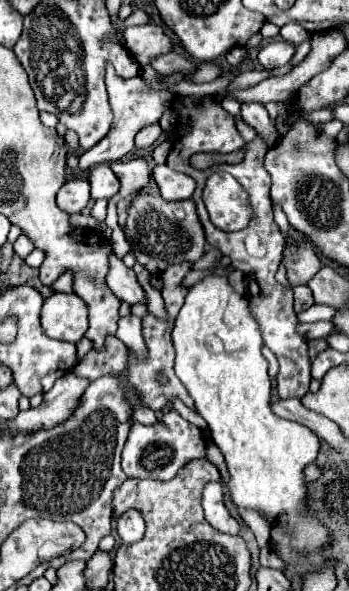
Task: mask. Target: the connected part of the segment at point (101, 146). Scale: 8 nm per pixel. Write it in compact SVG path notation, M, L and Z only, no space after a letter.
M108 66L106 70L106 88L108 88L108 96L110 96L110 106L114 112L114 124L110 128L110 132L106 134L106 138L102 138L102 142L98 142L94 148L86 150L80 156L80 170L88 172L92 166L96 164L108 164L112 160L120 160L124 158L132 148L134 148L134 136L140 128L148 126L148 124L156 124L164 112L164 108L170 108L174 102L174 92L170 90L172 86L176 86L178 82L182 82L180 76L162 76L160 80L160 88L154 90L152 86L148 86L144 82L142 76L138 78L118 78L114 74L114 68Z

